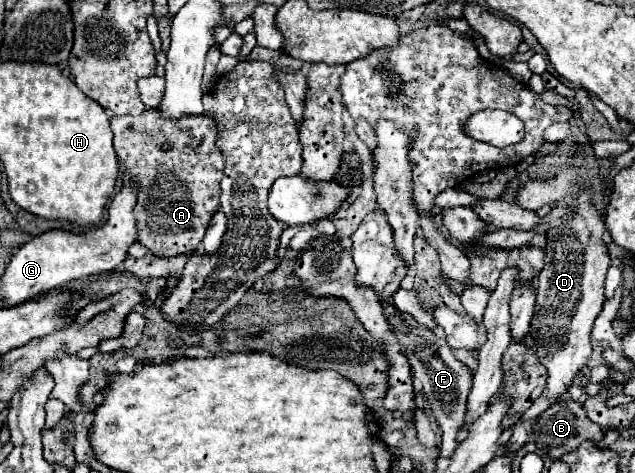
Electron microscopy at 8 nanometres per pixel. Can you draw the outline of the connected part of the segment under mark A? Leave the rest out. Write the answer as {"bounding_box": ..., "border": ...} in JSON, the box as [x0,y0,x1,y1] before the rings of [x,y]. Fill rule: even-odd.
{"bounding_box":[110,108,224,256],"border":[[[150,108],[142,116],[114,116],[110,122],[118,160],[138,184],[138,200],[134,206],[138,242],[156,256],[190,256],[202,242],[212,216],[220,208],[220,180],[224,176],[224,156],[216,146],[216,122],[206,114],[164,118],[160,108]],[[164,144],[168,144],[170,148],[164,150]]]}

